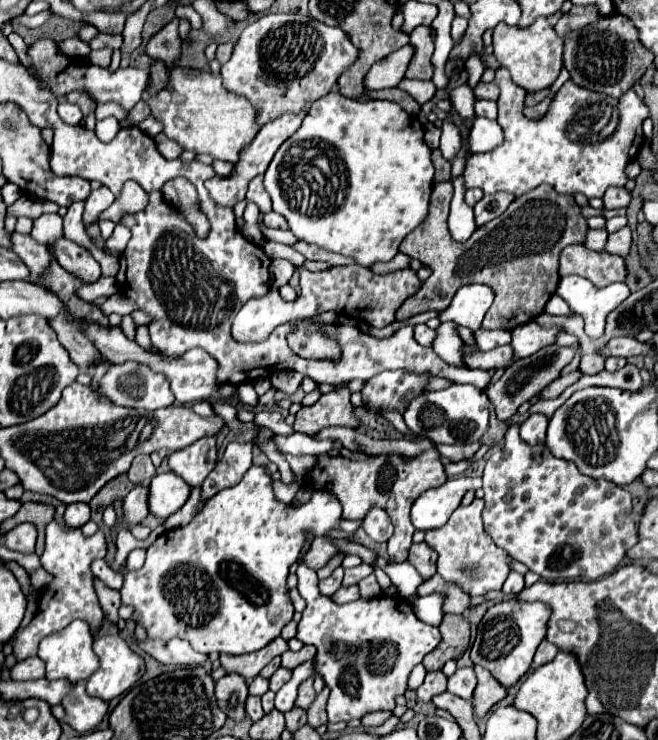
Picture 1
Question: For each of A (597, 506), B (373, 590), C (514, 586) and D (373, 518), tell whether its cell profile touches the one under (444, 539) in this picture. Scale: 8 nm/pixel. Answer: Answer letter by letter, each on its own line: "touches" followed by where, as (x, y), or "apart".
A: touches (490, 535)
B: apart
C: touches (505, 580)
D: apart

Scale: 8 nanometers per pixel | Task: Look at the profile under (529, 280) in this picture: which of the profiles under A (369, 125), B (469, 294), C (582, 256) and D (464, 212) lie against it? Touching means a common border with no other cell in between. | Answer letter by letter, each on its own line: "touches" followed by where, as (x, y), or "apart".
A: touches (422, 221)
B: touches (473, 283)
C: touches (560, 255)
D: touches (448, 220)

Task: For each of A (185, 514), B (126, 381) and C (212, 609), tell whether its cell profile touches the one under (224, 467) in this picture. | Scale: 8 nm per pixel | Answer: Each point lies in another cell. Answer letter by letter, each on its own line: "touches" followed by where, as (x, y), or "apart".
A: touches (201, 494)
B: apart
C: touches (228, 486)

